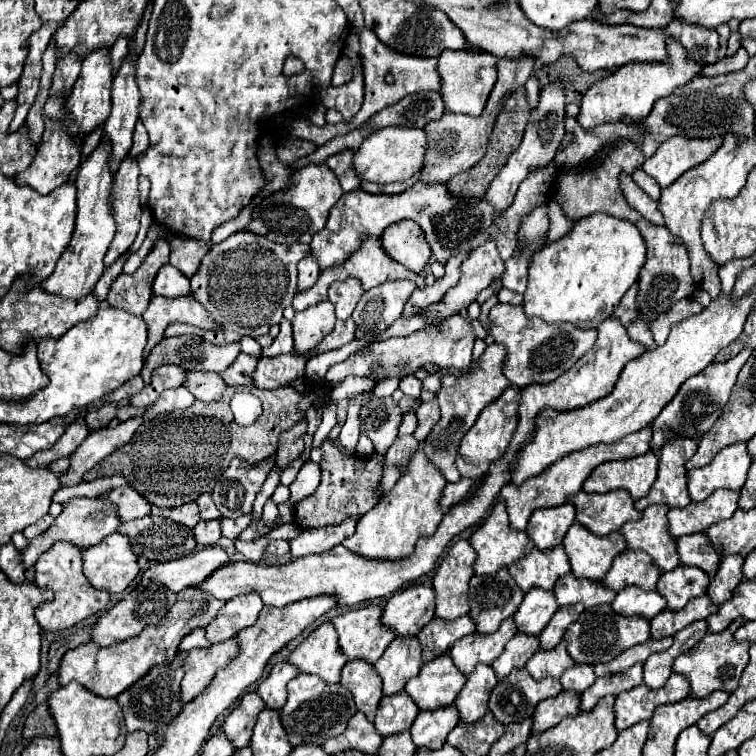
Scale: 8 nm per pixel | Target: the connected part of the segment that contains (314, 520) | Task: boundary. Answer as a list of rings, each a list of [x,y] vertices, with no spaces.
[[[325,440],[321,444],[323,460],[321,460],[321,484],[319,488],[303,498],[299,504],[295,504],[295,524],[303,528],[319,528],[329,524],[339,524],[347,516],[363,516],[367,510],[371,510],[379,502],[377,484],[383,468],[383,456],[369,456],[367,462],[361,458],[345,458],[337,444],[331,440]]]

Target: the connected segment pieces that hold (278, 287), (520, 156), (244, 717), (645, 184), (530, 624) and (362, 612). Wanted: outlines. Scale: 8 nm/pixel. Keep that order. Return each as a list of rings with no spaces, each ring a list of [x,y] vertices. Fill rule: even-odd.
[[[237,232],[221,244],[213,244],[191,278],[191,290],[195,299],[223,328],[219,332],[207,332],[187,324],[169,324],[165,336],[197,334],[211,344],[231,344],[239,342],[243,336],[257,338],[269,334],[269,328],[281,322],[283,310],[297,294],[297,262],[307,254],[307,250],[307,244],[297,242],[285,246],[251,232]],[[225,300],[231,300],[231,308],[225,306]]]
[[[555,80],[555,82],[547,84],[545,88],[541,88],[539,104],[531,112],[531,118],[529,118],[529,124],[525,128],[525,136],[523,136],[521,146],[509,156],[507,164],[495,176],[495,180],[491,182],[485,198],[491,204],[495,204],[495,208],[507,208],[511,204],[521,180],[527,178],[529,168],[549,164],[549,160],[553,158],[553,154],[555,154],[555,150],[557,150],[557,146],[563,138],[563,134],[565,134],[565,82]]]
[[[247,692],[239,700],[239,706],[225,718],[223,732],[233,742],[235,750],[249,746],[249,738],[253,732],[253,726],[257,722],[257,714],[265,708],[263,700],[257,696],[257,692]]]
[[[635,168],[631,176],[633,176],[633,180],[637,182],[637,186],[639,186],[651,200],[657,200],[657,198],[661,196],[661,188],[659,188],[659,184],[657,184],[651,176],[647,176],[641,168]]]
[[[533,588],[531,592],[525,594],[523,602],[519,604],[513,620],[517,626],[517,632],[537,636],[545,624],[551,620],[559,606],[555,604],[555,594],[547,590]]]
[[[373,604],[351,610],[331,622],[339,634],[339,648],[347,660],[365,660],[375,664],[395,638],[395,632],[381,624],[381,606]]]

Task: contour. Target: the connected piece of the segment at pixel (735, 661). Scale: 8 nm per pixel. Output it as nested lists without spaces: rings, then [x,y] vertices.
[[[733,620],[729,624],[727,630],[719,632],[719,634],[705,634],[691,650],[683,656],[679,656],[673,662],[673,672],[675,674],[683,674],[689,684],[691,684],[691,696],[693,698],[705,698],[715,690],[723,690],[723,692],[735,692],[735,688],[739,686],[739,678],[743,668],[749,662],[749,642],[737,642],[733,638],[733,632],[743,624],[745,620]]]

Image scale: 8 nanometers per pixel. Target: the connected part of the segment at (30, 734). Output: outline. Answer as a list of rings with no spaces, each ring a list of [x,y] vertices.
[[[41,704],[37,706],[25,720],[25,726],[23,726],[23,738],[25,740],[31,740],[35,736],[57,736],[57,728],[55,728],[55,722],[51,720],[51,714],[47,710],[47,704]]]

